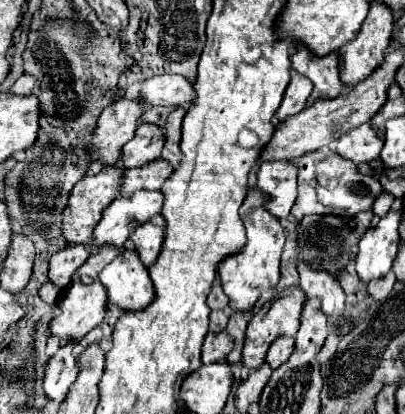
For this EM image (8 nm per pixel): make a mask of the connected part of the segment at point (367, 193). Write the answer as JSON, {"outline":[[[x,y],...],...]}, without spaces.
{"outline":[[[322,146],[294,160],[298,168],[298,200],[292,206],[292,216],[302,220],[308,214],[358,214],[372,210],[374,200],[382,192],[374,176],[362,176],[350,160],[342,160],[328,146]]]}

